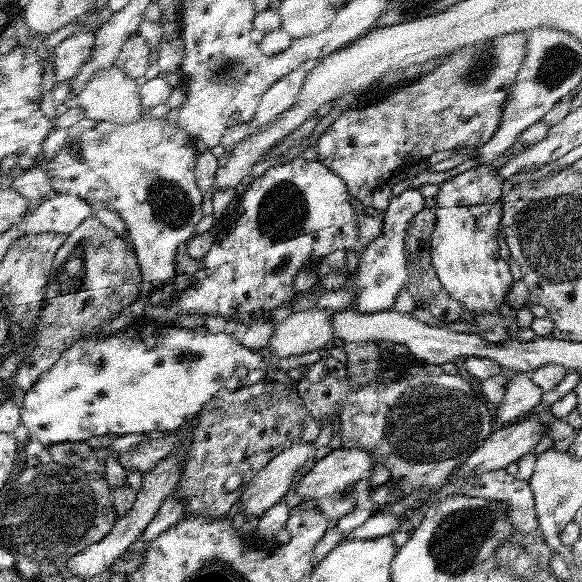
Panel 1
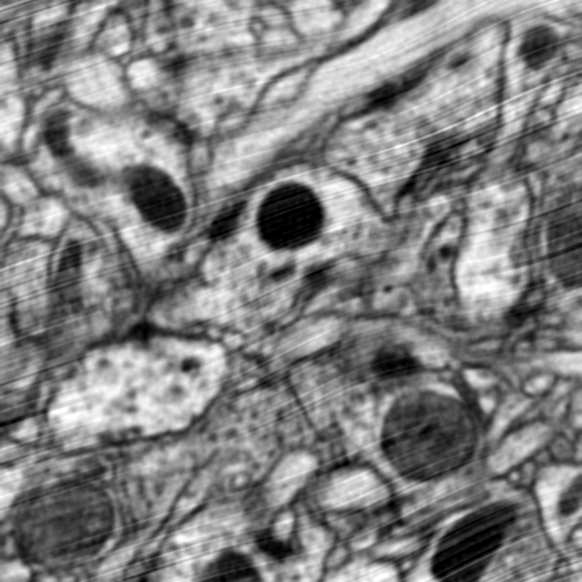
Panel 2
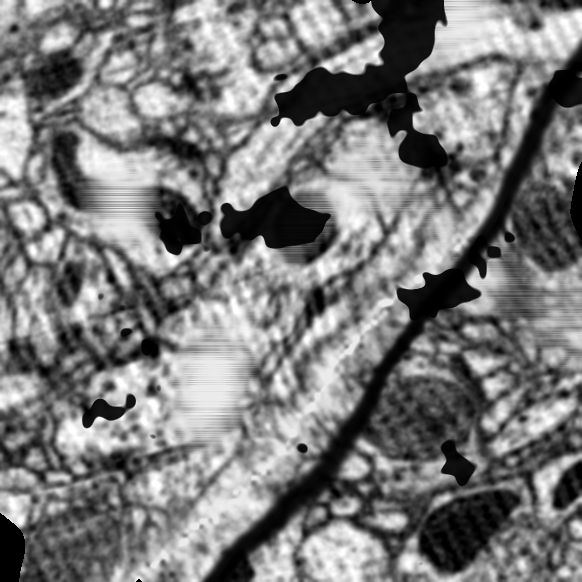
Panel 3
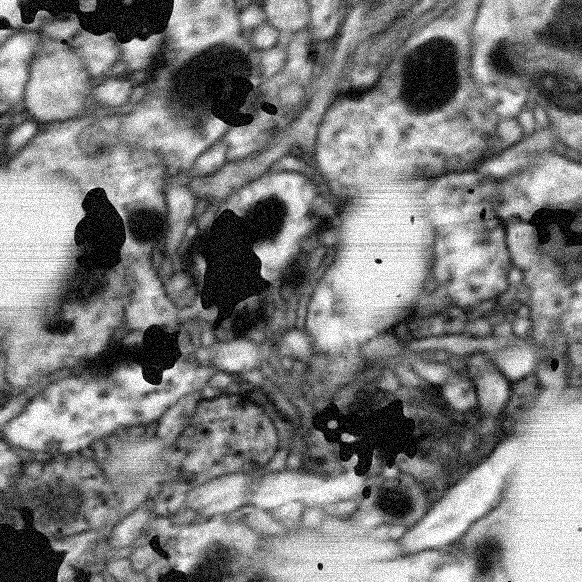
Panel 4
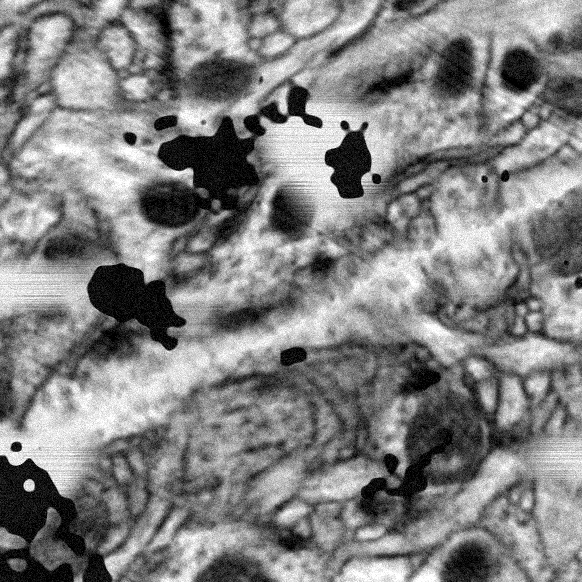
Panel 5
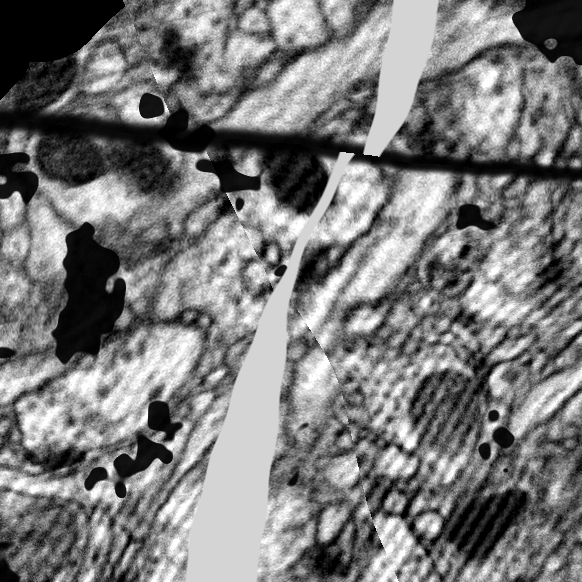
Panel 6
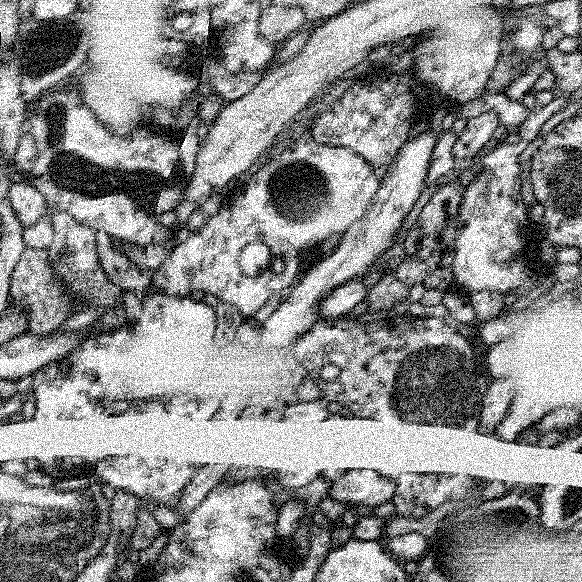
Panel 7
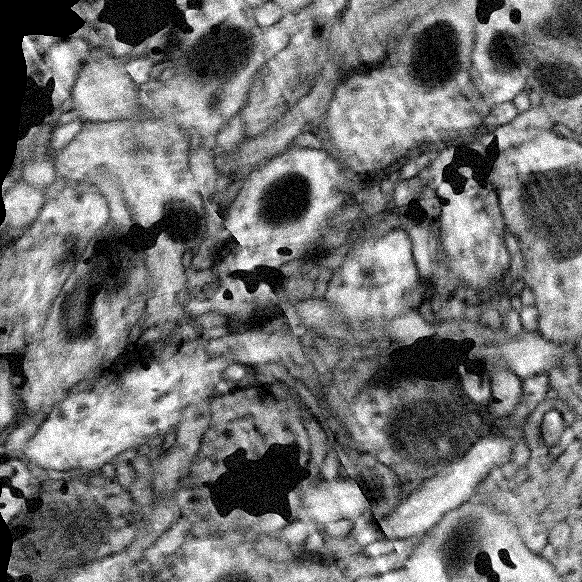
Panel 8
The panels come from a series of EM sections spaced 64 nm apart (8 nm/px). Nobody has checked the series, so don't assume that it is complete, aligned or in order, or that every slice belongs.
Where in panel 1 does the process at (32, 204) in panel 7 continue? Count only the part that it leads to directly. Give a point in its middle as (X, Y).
(34, 184)

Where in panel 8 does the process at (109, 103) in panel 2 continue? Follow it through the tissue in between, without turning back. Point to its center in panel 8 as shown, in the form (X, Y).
(105, 94)

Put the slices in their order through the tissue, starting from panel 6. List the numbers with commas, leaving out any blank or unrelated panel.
6, 7, 3, 2, 1, 5, 8, 4

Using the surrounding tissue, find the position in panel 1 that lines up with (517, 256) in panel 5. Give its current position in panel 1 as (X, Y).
(508, 265)

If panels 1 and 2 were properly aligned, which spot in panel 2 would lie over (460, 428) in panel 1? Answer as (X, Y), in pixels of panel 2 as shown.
(457, 440)

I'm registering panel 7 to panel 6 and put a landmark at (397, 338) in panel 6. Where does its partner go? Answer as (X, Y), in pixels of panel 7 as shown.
(382, 310)

